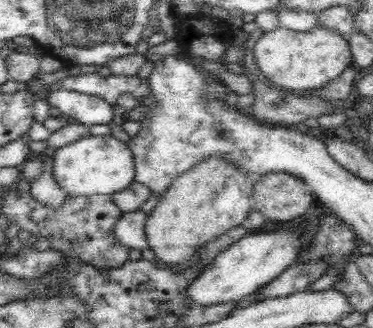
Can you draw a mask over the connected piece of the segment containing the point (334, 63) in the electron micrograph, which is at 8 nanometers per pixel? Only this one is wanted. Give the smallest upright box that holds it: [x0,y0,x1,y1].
[253,25,354,92]

